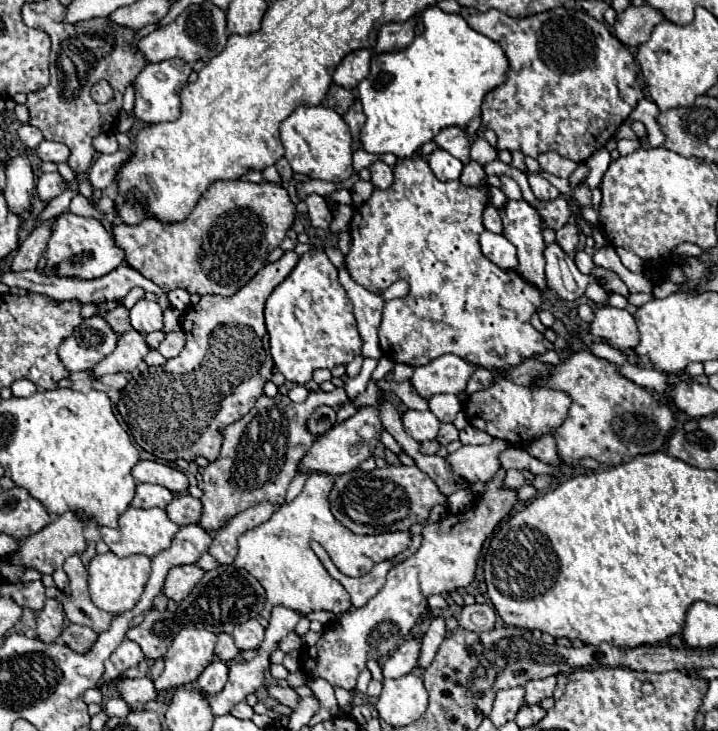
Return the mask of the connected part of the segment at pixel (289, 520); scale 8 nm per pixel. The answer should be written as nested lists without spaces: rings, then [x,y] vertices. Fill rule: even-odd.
[[[313,474],[307,478],[301,494],[293,502],[285,502],[277,506],[273,516],[259,524],[257,528],[245,532],[239,540],[239,554],[233,564],[237,568],[245,568],[257,580],[261,580],[267,602],[265,612],[261,616],[269,618],[273,606],[283,604],[287,608],[297,608],[301,614],[309,614],[315,610],[329,610],[333,614],[345,614],[351,608],[351,598],[347,590],[333,580],[315,552],[311,550],[311,540],[321,542],[321,546],[329,552],[333,564],[345,576],[363,576],[367,574],[377,562],[395,558],[399,552],[411,546],[411,532],[389,532],[389,534],[375,534],[375,536],[359,536],[349,532],[329,510],[329,492],[333,488],[333,476]]]

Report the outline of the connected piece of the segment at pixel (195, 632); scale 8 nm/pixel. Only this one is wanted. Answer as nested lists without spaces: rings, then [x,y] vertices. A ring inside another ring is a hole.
[[[183,628],[164,656],[163,674],[155,680],[157,690],[175,690],[181,684],[195,682],[213,660],[217,636],[199,628]]]

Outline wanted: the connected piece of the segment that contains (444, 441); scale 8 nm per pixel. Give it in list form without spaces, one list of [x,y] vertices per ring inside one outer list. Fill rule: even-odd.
[[[449,422],[449,424],[441,424],[441,428],[439,428],[439,434],[437,434],[437,442],[441,444],[441,446],[447,446],[449,442],[453,442],[453,440],[457,440],[459,438],[459,432],[457,432],[457,428]]]

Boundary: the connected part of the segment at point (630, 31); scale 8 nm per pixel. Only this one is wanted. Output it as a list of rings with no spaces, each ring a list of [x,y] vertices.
[[[629,4],[627,10],[623,10],[619,16],[617,16],[617,22],[613,26],[615,30],[615,36],[625,44],[625,46],[631,46],[631,48],[637,48],[639,44],[643,44],[645,40],[649,40],[653,28],[665,20],[665,16],[649,6],[649,4],[643,4],[643,6],[633,6]]]

